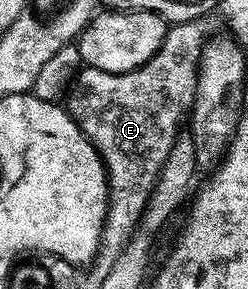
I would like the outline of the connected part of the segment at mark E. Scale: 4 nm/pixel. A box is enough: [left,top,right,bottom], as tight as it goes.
[65,19,208,260]

